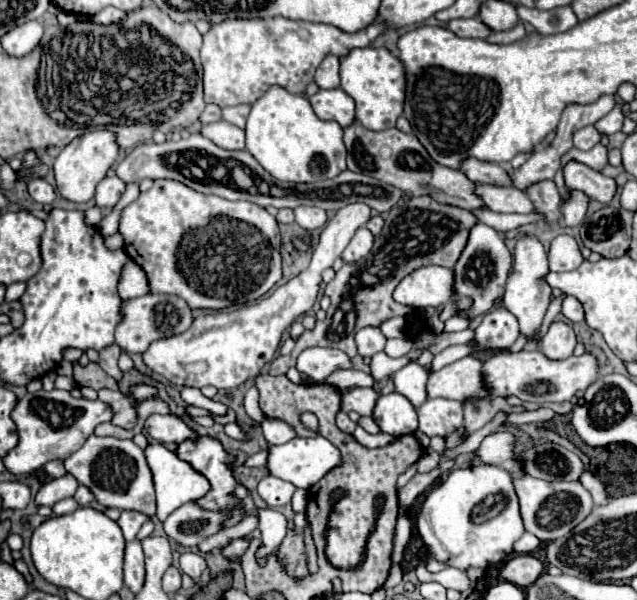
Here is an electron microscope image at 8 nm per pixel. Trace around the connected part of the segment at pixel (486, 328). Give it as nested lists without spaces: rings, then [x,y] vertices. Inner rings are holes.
[[[496,307],[484,313],[482,323],[474,329],[476,343],[496,349],[512,347],[518,337],[520,337],[518,319],[506,307]]]

